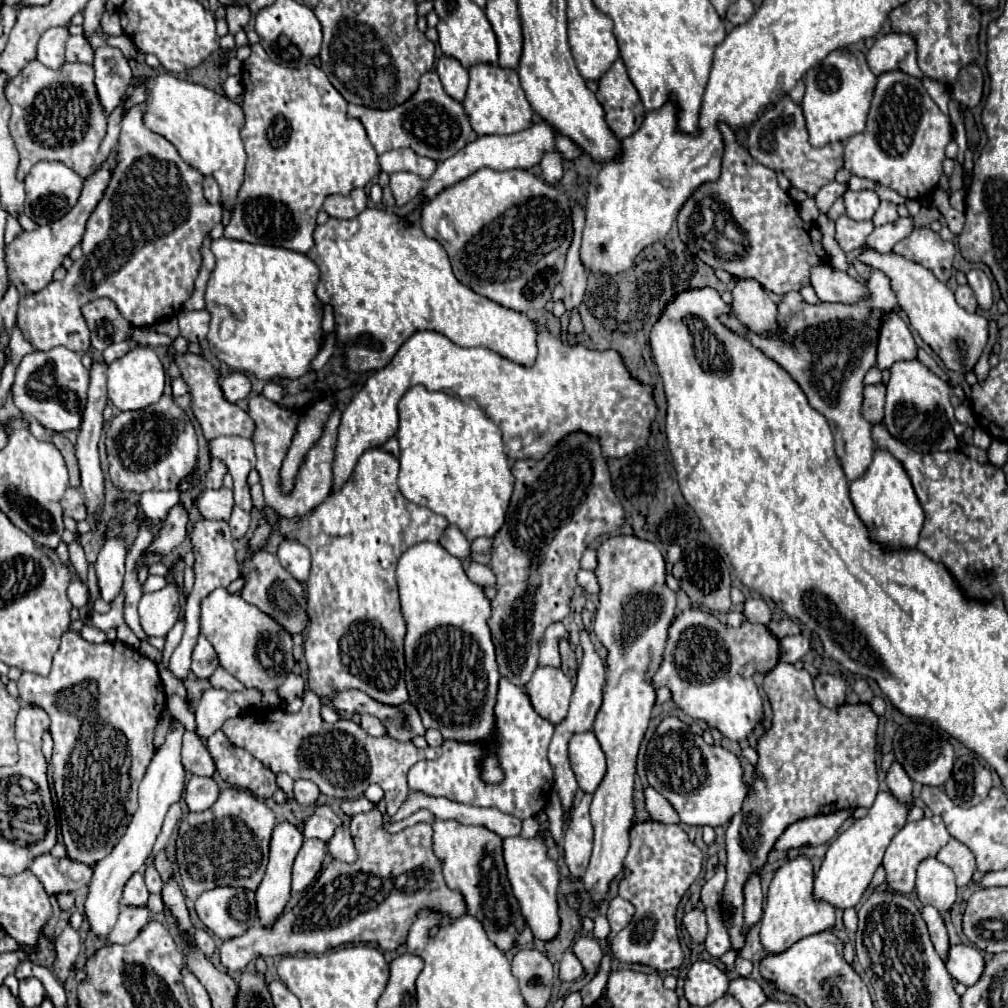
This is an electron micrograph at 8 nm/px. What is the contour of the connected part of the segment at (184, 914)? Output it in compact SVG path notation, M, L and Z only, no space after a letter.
M169 882L163 886L163 902L171 908L171 914L177 918L179 926L175 930L175 934L185 934L185 932L193 932L193 924L189 920L189 912L187 912L187 906L185 906L185 896L179 888L177 882Z

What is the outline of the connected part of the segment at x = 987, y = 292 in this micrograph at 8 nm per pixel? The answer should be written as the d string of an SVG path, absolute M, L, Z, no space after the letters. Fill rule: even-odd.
M971 270L967 274L967 280L969 280L969 286L975 292L979 308L989 310L993 304L992 282L989 277L983 274L983 270Z

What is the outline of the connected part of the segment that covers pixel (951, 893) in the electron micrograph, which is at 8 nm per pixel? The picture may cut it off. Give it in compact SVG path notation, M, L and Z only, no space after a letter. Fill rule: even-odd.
M925 858L917 866L917 896L923 904L935 906L939 912L949 910L957 900L955 874L937 858Z

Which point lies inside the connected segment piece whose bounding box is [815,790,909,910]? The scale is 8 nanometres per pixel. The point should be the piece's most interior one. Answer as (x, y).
(851, 861)

